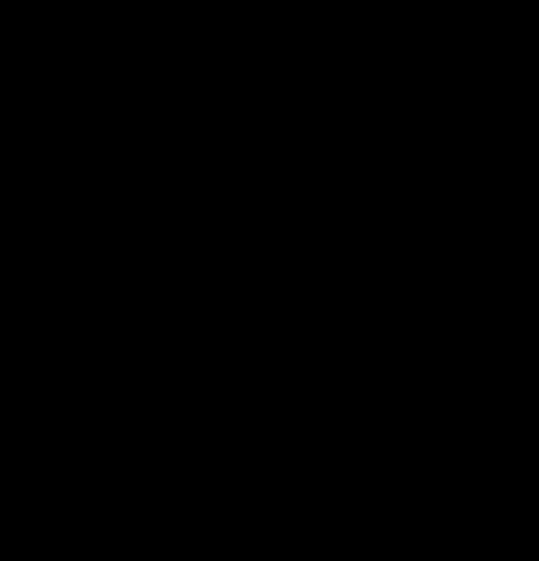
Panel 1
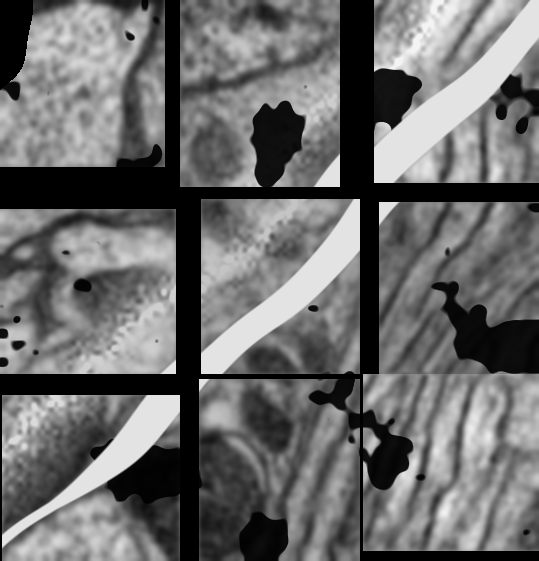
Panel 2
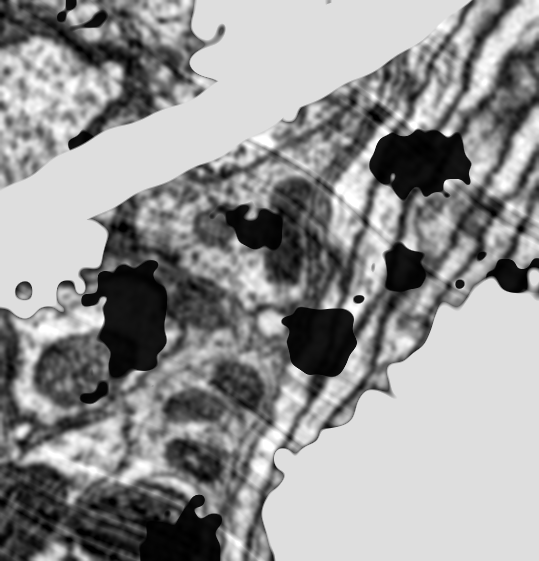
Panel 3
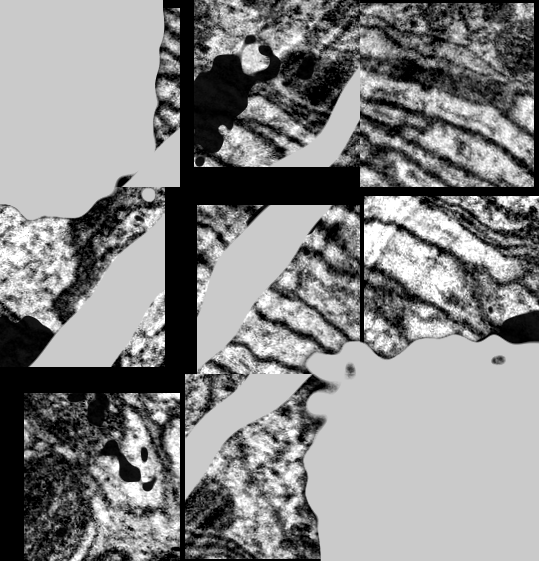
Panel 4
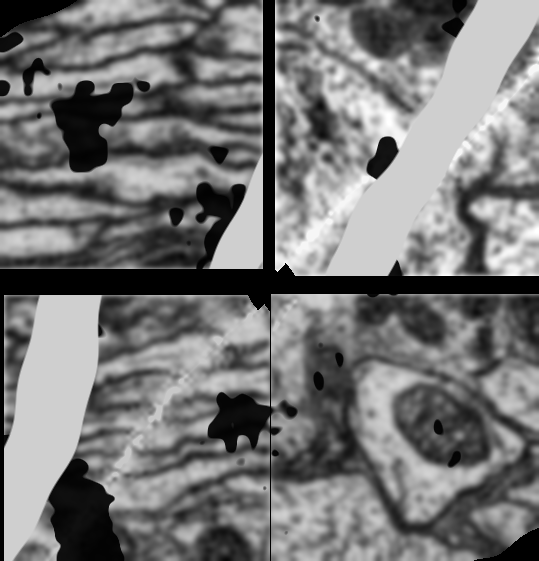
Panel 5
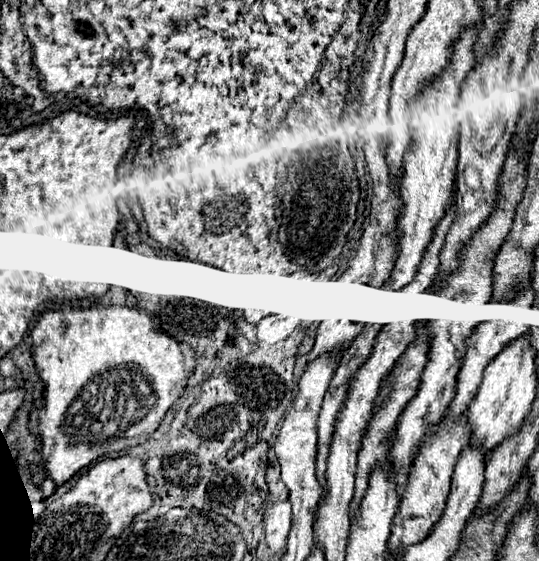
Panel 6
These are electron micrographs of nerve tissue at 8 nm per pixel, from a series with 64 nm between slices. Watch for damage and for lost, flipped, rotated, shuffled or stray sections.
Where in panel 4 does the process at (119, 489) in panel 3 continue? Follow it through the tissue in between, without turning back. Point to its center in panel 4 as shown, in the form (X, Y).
(35, 513)

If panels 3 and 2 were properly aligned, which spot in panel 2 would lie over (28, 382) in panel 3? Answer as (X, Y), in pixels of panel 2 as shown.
(61, 302)

